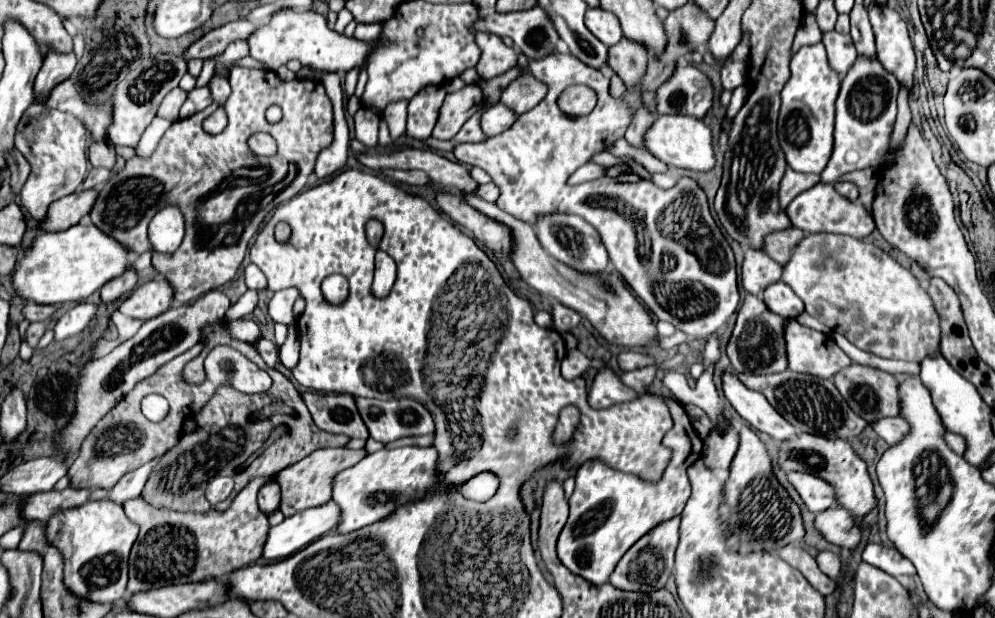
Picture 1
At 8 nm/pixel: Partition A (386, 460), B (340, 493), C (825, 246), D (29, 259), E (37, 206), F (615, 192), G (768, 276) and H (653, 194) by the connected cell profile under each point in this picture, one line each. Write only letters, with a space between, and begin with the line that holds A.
A B
C
D
E
F H
G

